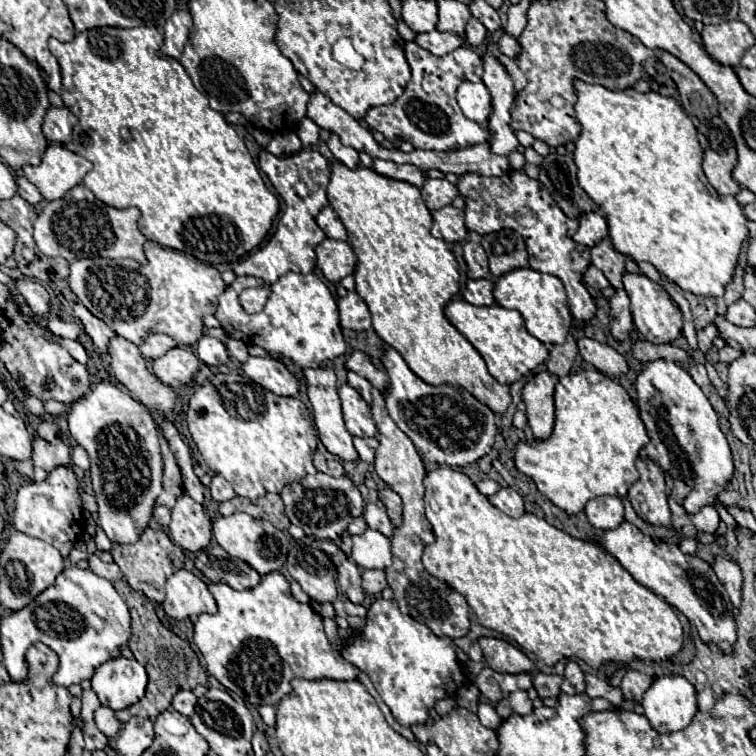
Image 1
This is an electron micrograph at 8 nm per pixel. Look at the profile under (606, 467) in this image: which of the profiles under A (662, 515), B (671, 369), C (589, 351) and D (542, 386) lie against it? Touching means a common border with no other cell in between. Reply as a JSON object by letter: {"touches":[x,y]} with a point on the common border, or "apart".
{"A":{"touches":[637,478]},"B":{"touches":[643,425]},"C":{"touches":[601,371]},"D":{"touches":[554,415]}}

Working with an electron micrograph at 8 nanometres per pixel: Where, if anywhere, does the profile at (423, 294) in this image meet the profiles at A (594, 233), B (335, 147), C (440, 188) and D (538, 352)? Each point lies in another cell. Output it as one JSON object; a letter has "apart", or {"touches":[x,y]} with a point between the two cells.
{"A":"apart","B":{"touches":[347,166]},"C":{"touches":[424,203]},"D":{"touches":[472,345]}}

